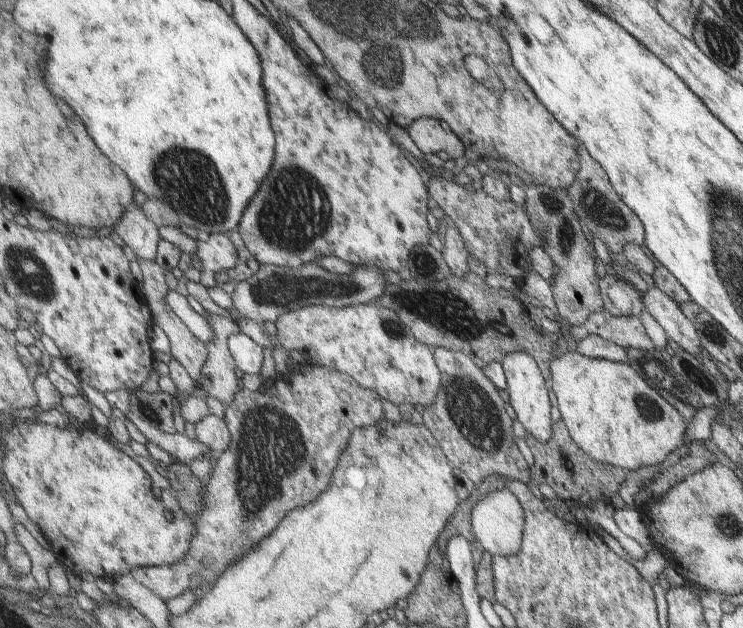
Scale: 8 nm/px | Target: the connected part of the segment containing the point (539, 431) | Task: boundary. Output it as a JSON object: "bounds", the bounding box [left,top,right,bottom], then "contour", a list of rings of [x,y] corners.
{"bounds":[499,351,551,442],"contour":[[[524,351],[507,353],[499,363],[506,378],[509,406],[514,410],[516,420],[535,440],[545,442],[549,438],[549,432],[551,432],[551,420],[549,420],[551,408],[549,408],[549,390],[545,388],[545,380],[541,378],[537,364]]]}

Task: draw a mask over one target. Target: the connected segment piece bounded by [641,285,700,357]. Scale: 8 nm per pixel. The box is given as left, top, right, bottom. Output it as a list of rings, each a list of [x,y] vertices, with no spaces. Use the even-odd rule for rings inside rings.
[[[655,285],[647,286],[641,294],[644,310],[661,326],[667,336],[677,342],[680,347],[699,357],[700,347],[696,330],[678,307],[668,296],[665,296]]]

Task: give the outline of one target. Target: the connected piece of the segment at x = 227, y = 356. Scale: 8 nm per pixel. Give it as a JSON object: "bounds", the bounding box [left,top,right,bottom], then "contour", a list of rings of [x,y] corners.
{"bounds":[200,313,241,406],"contour":[[[208,313],[208,319],[214,337],[206,343],[209,356],[202,369],[200,392],[213,396],[227,406],[239,390],[238,364],[231,352],[229,339],[241,333],[241,328],[229,315]]]}

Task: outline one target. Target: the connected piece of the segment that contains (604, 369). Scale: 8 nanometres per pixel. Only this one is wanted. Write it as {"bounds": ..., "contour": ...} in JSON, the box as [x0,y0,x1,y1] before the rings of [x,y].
{"bounds":[549,351,685,472],"contour":[[[567,351],[553,357],[549,363],[549,372],[550,385],[553,387],[553,394],[556,394],[556,407],[569,436],[589,458],[593,458],[596,462],[607,462],[629,472],[641,466],[661,465],[667,454],[685,444],[683,418],[628,364]]]}

